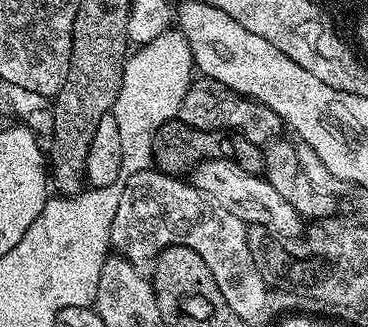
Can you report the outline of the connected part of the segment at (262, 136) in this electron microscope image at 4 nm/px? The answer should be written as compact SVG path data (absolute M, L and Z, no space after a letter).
M202 75L196 76L191 82L189 91L185 91L185 99L181 99L178 120L184 121L189 127L197 127L205 131L223 130L224 133L240 133L249 143L260 147L276 140L279 132L284 132L283 121L269 107L249 97L242 97L237 91L225 87L225 83L217 83L217 79L209 79Z

